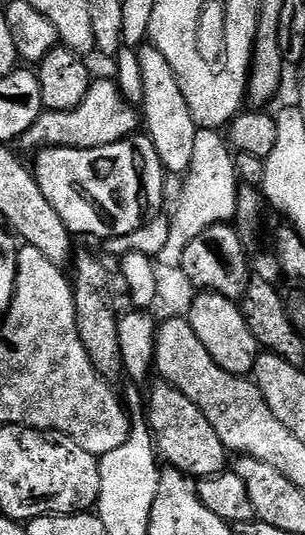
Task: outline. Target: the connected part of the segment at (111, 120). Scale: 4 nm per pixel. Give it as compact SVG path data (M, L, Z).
M91 80L88 95L84 95L84 103L72 111L43 111L40 119L28 127L28 131L20 138L20 145L33 151L41 151L47 147L55 149L95 149L108 147L126 137L133 137L140 129L140 113L126 102L124 94L118 90L114 81Z

